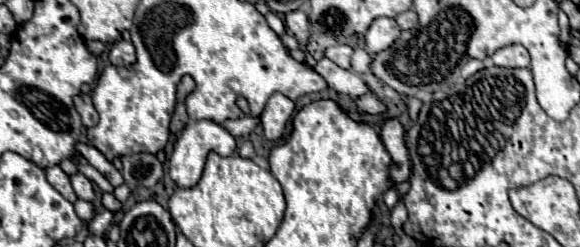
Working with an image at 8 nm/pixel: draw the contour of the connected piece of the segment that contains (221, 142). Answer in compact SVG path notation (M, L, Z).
M209 119L193 121L183 129L181 137L177 139L177 143L173 147L173 155L169 159L169 175L179 187L193 187L203 173L203 165L205 165L209 151L215 151L221 157L229 157L229 155L233 155L235 147L237 147L235 137L225 127L221 127L219 123L209 121Z

